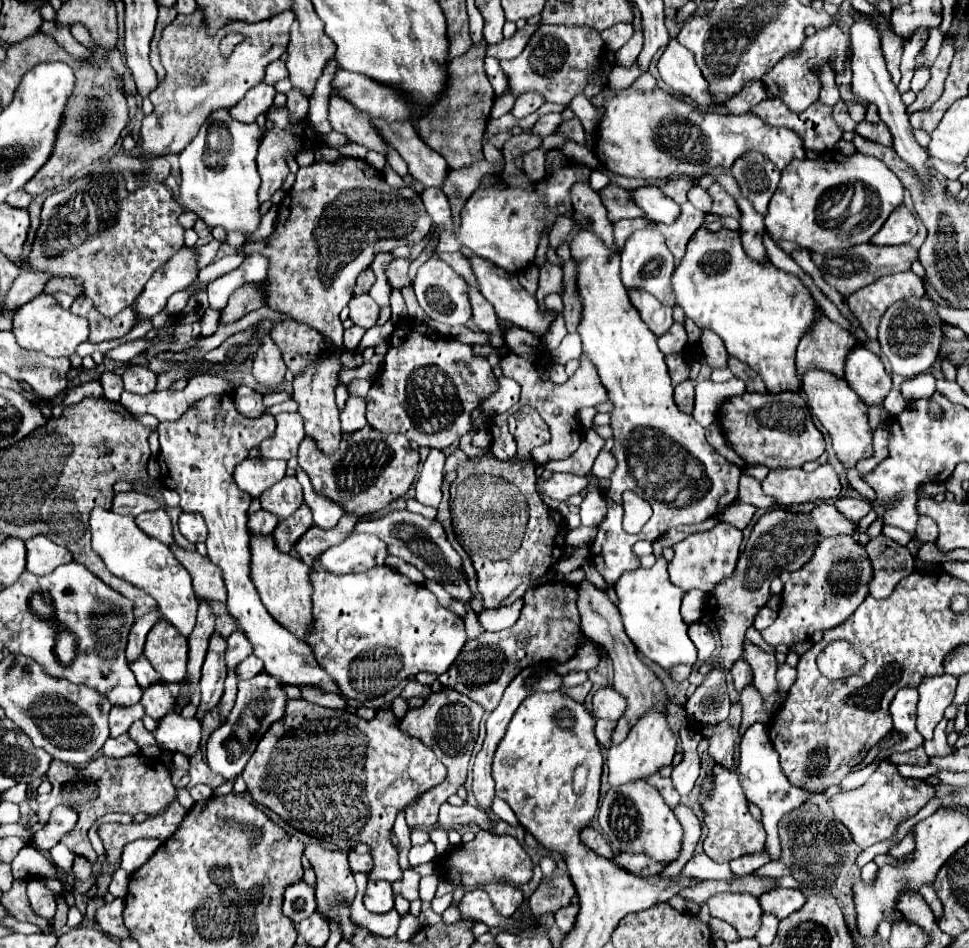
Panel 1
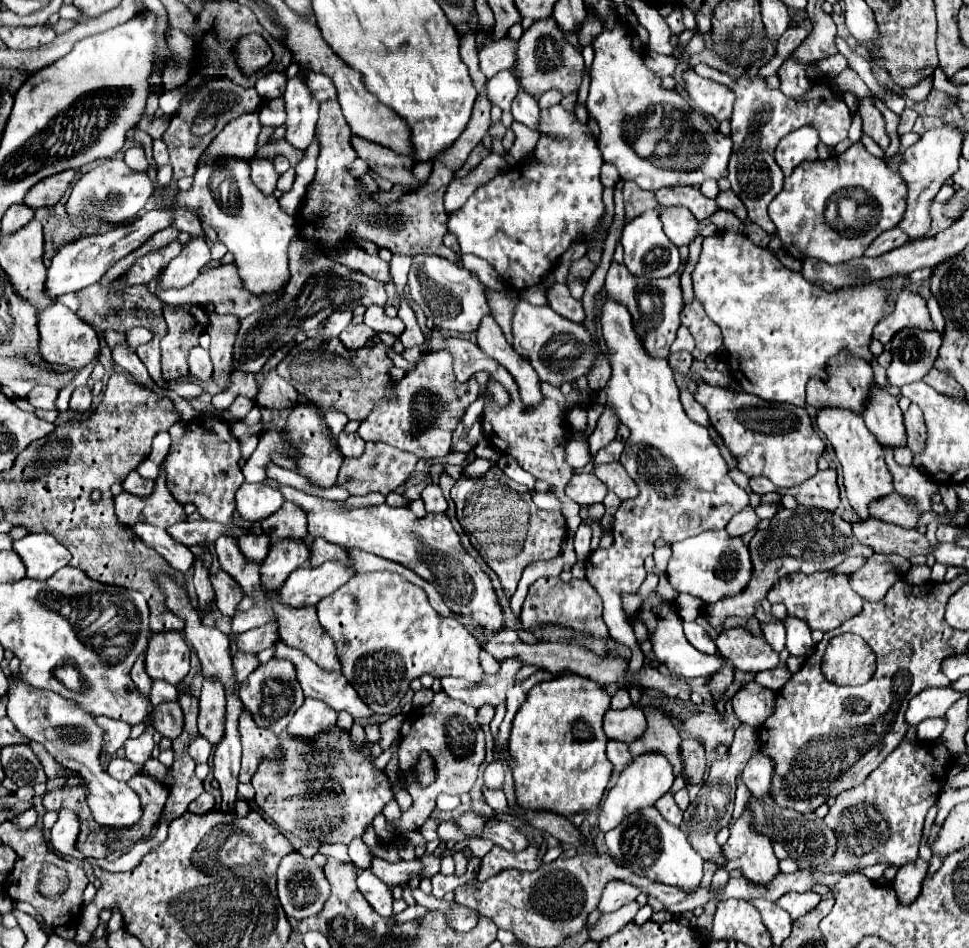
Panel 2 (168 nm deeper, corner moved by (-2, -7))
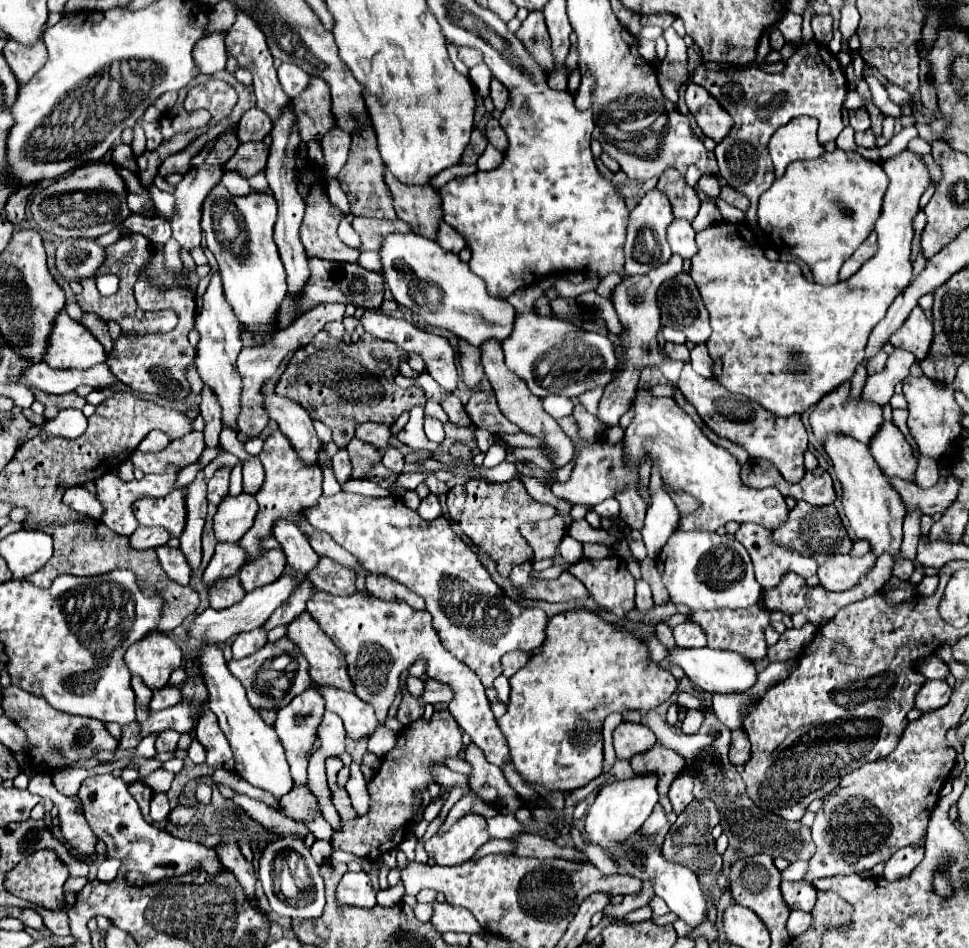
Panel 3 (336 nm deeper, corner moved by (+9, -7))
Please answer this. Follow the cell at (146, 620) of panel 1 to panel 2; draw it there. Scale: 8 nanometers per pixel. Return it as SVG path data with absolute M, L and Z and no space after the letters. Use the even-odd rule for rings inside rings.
M139 657L137 663L133 665L133 669L131 669L131 679L133 679L135 687L137 687L145 697L149 697L149 691L151 691L151 679L149 679L149 675L147 675L147 671L145 671L143 657Z

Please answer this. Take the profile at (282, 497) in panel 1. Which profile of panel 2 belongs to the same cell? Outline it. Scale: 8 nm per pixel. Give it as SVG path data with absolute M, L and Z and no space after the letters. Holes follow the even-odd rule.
M285 501L279 511L261 521L263 531L277 539L305 539L307 537L307 515L301 507L291 501Z

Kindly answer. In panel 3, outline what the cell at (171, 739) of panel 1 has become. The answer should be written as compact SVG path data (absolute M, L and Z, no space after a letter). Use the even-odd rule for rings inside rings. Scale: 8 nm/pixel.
M194 739L192 743L190 743L190 747L188 747L188 757L194 761L194 763L204 763L204 759L206 759L206 751L204 751L204 747Z

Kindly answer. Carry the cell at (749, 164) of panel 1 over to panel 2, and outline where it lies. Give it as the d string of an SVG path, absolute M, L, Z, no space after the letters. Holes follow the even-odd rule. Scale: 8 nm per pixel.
M703 63L695 65L693 71L701 77L707 77L707 79L733 87L733 93L735 93L733 119L731 119L733 153L729 159L727 177L731 181L731 189L745 203L745 207L749 211L749 219L753 223L757 223L771 237L767 247L771 251L777 251L777 249L781 249L781 239L777 235L773 221L767 215L767 207L783 187L783 171L775 163L775 155L773 155L779 139L807 123L819 131L819 137L825 145L835 147L839 141L847 139L847 131L851 125L851 111L843 103L843 99L833 91L833 87L829 83L817 83L817 85L813 85L813 91L809 91L809 95L801 95L801 99L793 99L789 95L783 95L781 89L769 89L767 81L761 75L745 75L735 81L729 75L715 71Z

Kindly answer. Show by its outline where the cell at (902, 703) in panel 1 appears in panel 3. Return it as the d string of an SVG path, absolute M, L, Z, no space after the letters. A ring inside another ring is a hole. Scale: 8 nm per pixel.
M932 679L932 681L926 681L922 685L922 689L916 693L914 707L922 713L940 709L942 705L948 703L950 695L952 695L952 689L948 687L948 683L944 679Z

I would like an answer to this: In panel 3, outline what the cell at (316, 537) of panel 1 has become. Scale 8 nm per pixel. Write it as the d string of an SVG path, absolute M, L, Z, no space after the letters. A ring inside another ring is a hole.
M320 557L318 565L306 575L316 589L328 591L332 595L352 595L356 585L356 573L338 565L330 557Z

